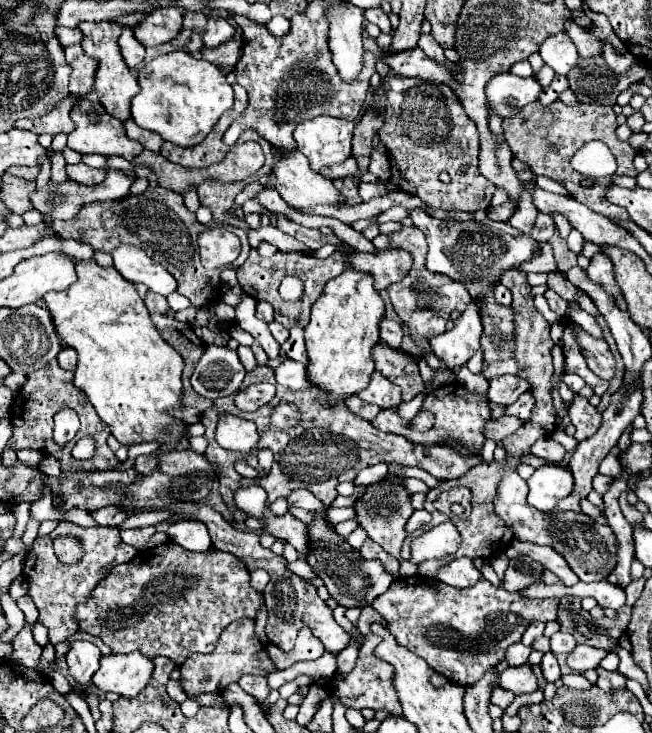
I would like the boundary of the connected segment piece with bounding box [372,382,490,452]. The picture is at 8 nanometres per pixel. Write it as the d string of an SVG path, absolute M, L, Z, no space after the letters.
M452 382L452 384L442 384L438 388L434 388L426 398L424 398L424 410L432 412L436 416L436 424L434 428L426 430L426 432L416 432L408 428L409 422L402 420L394 408L390 410L382 410L376 420L372 422L375 428L381 431L402 435L412 442L422 442L422 444L440 444L444 440L460 440L464 444L468 444L468 448L472 450L482 450L484 444L484 424L490 418L490 408L488 408L488 398L486 394L474 394L470 390L466 390L460 382Z

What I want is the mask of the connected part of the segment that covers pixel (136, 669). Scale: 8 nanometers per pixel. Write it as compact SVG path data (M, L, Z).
M140 652L104 656L92 682L102 692L116 692L120 696L138 696L152 676L152 662Z

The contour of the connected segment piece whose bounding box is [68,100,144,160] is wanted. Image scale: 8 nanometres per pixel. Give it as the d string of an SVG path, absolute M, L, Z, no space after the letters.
M80 100L74 110L70 112L76 130L68 134L68 148L72 148L74 152L80 154L102 154L102 156L122 156L126 160L136 158L144 148L142 144L136 144L136 140L130 140L126 136L124 124L120 124L120 120L112 120L112 116L108 116L104 112L104 108L100 108L98 102L90 102L90 100Z

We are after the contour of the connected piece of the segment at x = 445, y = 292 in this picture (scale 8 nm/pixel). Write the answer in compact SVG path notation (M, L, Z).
M414 226L402 228L400 232L390 232L388 238L390 238L388 248L406 250L406 252L412 254L412 268L408 270L408 274L400 282L388 286L386 292L390 296L390 302L392 302L394 310L396 310L396 314L400 316L400 320L410 326L414 342L416 344L424 344L430 336L442 334L444 332L444 324L450 318L450 312L458 304L468 304L472 300L472 296L470 296L470 292L466 290L464 284L448 280L446 276L440 276L440 274L432 274L432 272L428 272L424 268L424 256L426 256L428 246L426 246L424 234L418 228L414 228Z

